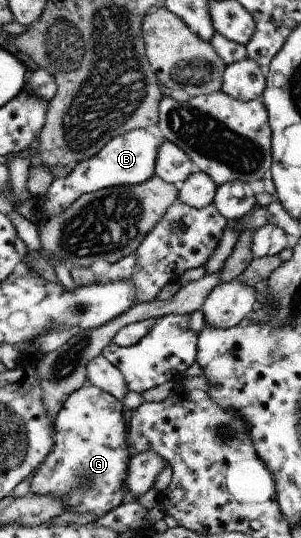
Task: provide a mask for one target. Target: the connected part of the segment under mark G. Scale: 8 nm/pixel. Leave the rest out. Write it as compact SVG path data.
M86 383L65 400L61 411L55 417L54 445L45 461L34 471L29 481L29 494L63 497L67 512L92 513L98 520L109 511L127 502L130 498L125 479L131 461L126 443L128 424L123 417L123 403L110 393Z

